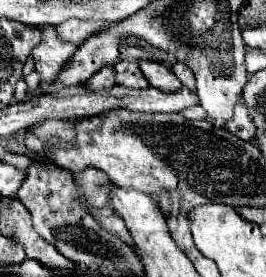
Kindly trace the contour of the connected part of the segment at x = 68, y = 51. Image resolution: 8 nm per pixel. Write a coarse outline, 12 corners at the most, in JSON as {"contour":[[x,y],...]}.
{"contour":[[51,27],[31,53],[39,89],[57,81],[77,45],[61,41]]}

